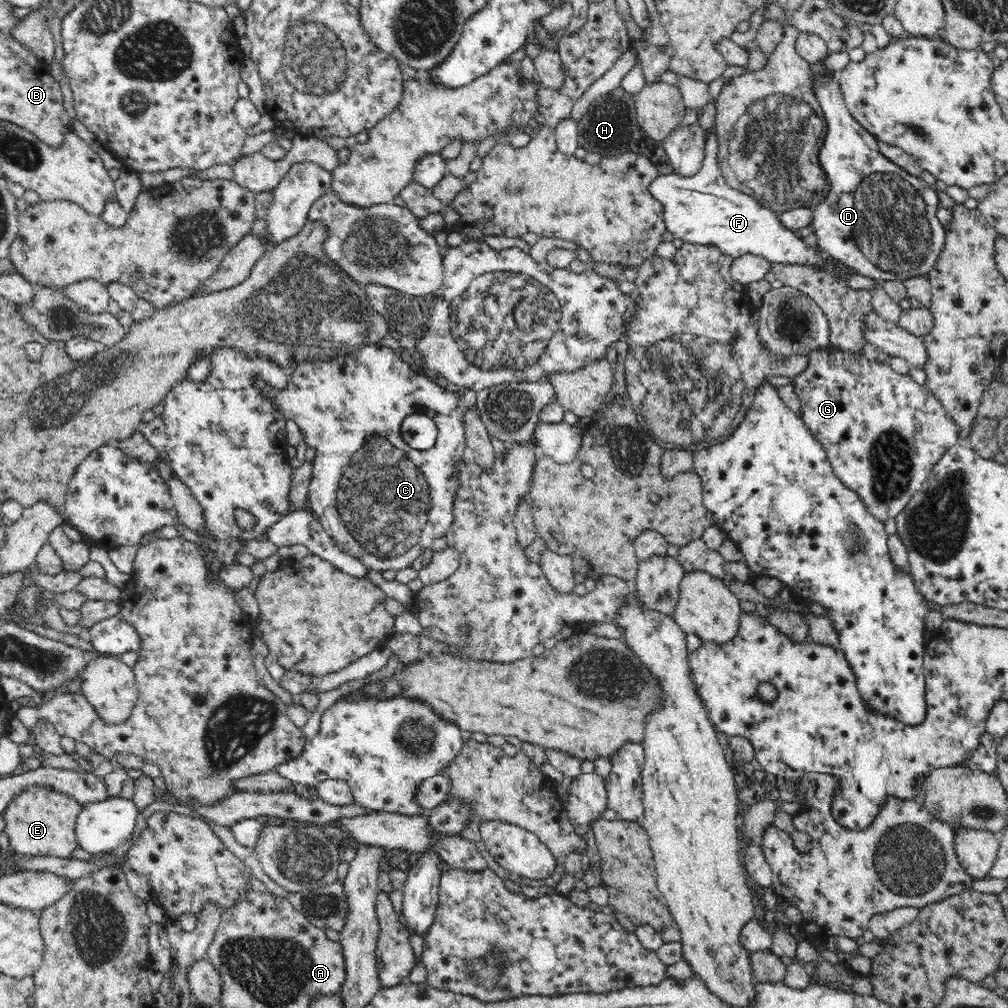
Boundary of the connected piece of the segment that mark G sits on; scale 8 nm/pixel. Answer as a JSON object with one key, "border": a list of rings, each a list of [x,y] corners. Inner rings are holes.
{"border":[[[834,345],[813,349],[807,358],[807,368],[802,373],[792,377],[791,382],[801,405],[800,413],[804,424],[826,449],[832,469],[836,476],[840,478],[840,482],[858,493],[865,506],[868,507],[868,512],[882,522],[886,522],[888,518],[896,518],[905,509],[910,499],[924,486],[927,478],[932,474],[934,466],[944,458],[944,453],[952,446],[961,443],[957,424],[952,420],[944,406],[932,395],[928,387],[918,384],[910,375],[894,372],[888,363],[878,360],[870,362],[862,352],[842,351]]]}

